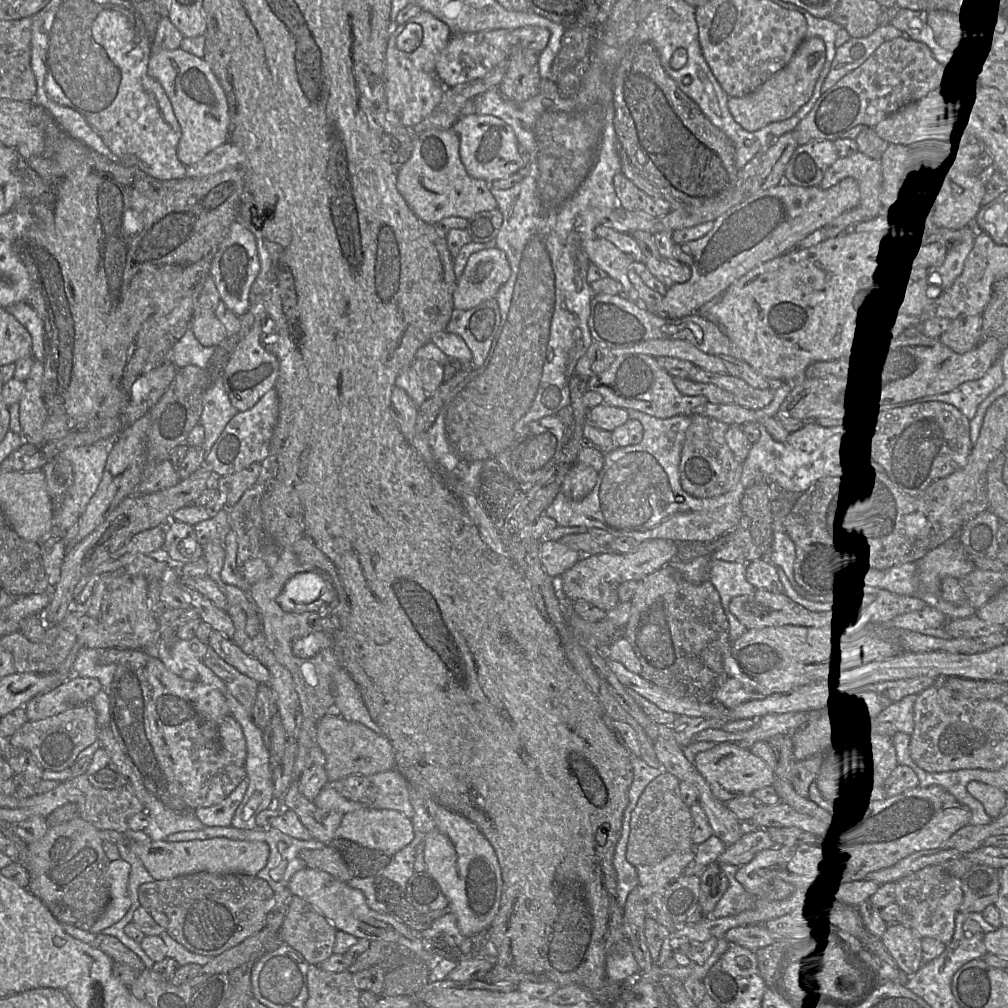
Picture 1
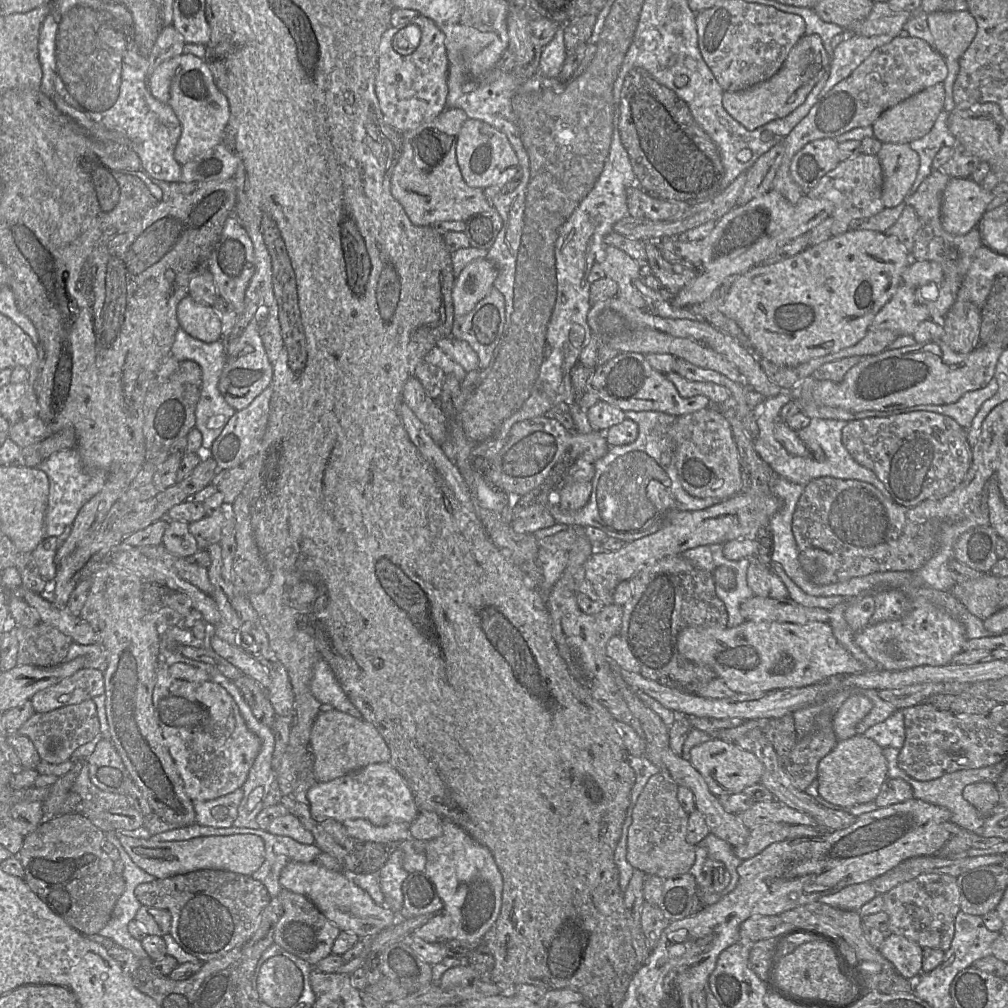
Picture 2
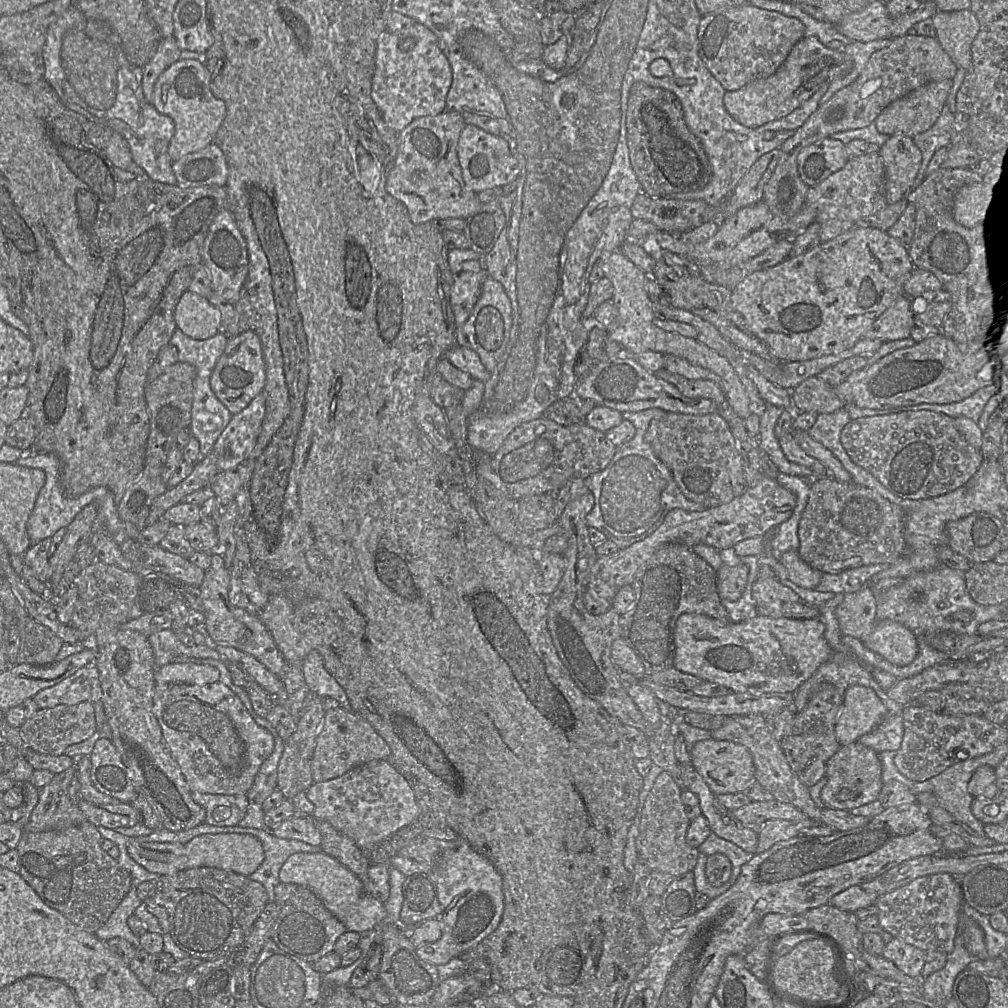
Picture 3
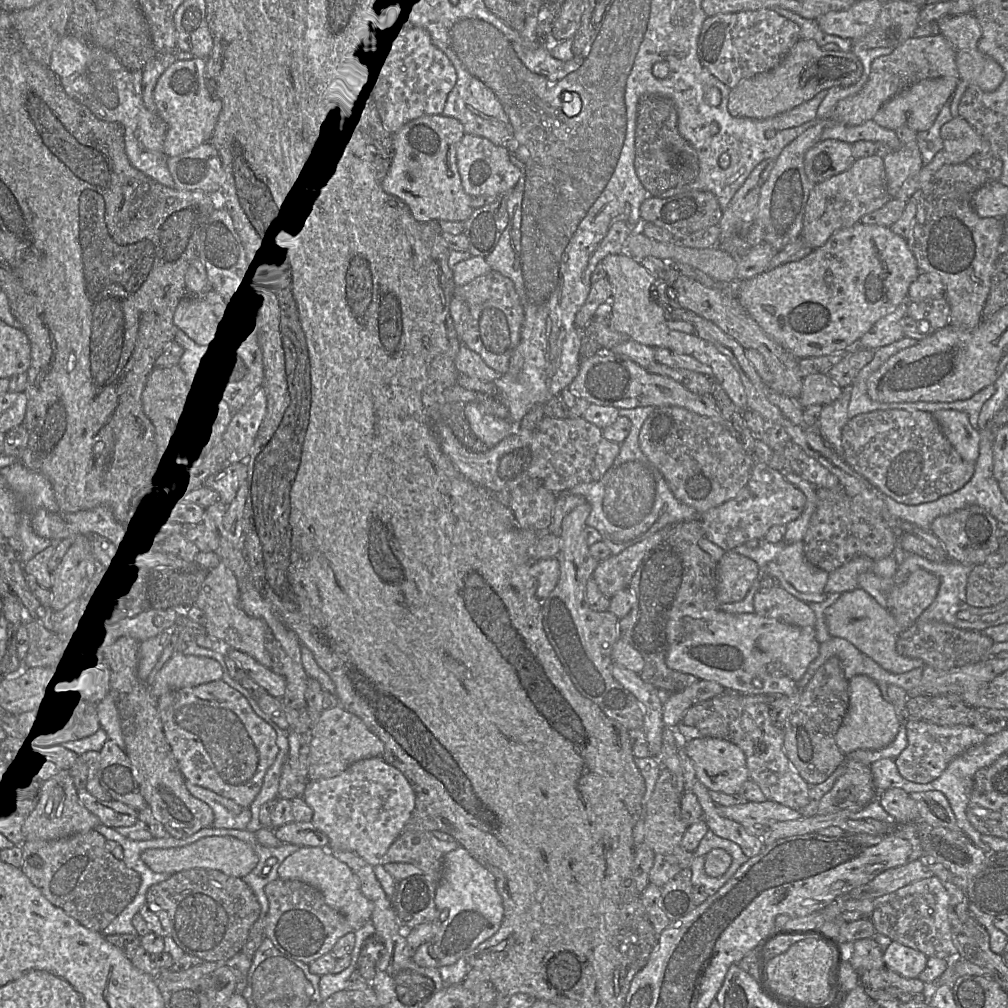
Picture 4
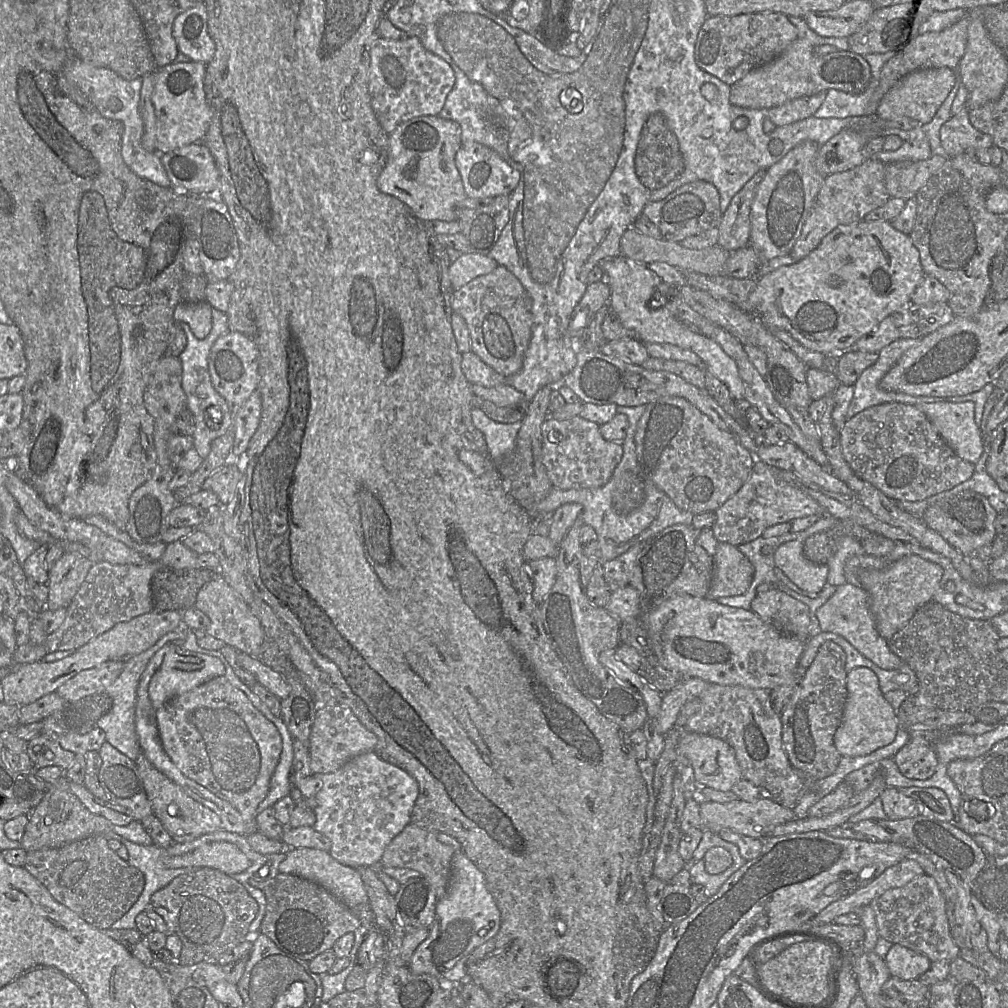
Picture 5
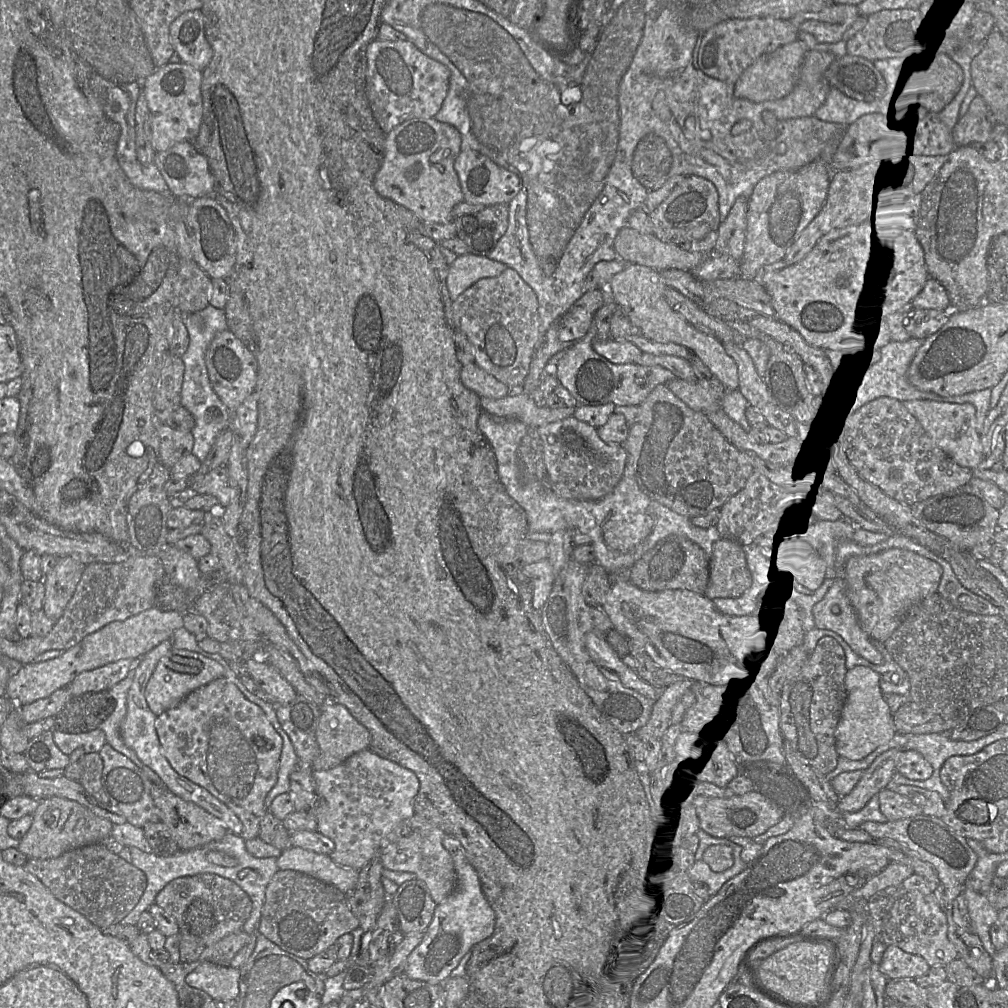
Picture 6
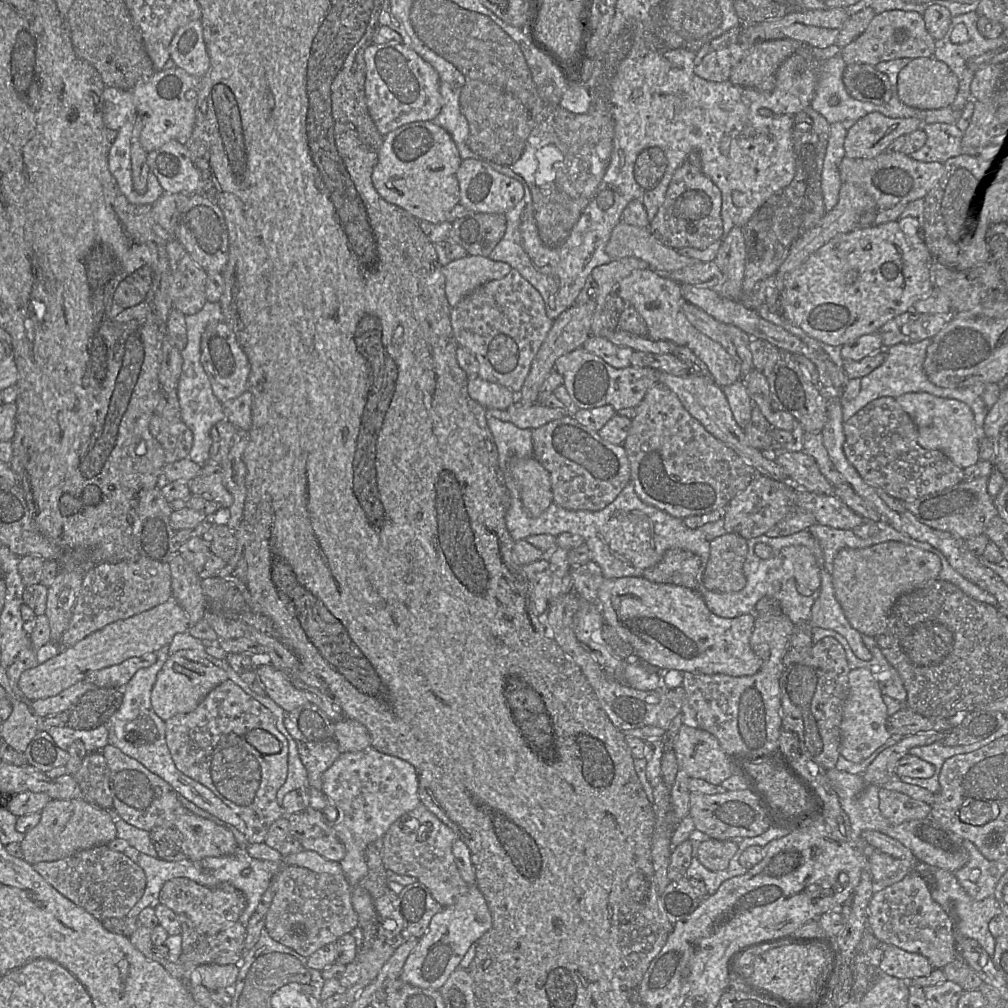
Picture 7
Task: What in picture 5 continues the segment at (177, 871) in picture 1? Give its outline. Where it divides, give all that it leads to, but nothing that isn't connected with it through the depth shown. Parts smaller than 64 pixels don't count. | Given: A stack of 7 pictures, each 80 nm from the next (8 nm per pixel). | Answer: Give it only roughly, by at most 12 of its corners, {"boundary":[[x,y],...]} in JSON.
{"boundary":[[207,843],[165,857],[167,869],[208,867],[230,876],[250,860],[236,845]]}

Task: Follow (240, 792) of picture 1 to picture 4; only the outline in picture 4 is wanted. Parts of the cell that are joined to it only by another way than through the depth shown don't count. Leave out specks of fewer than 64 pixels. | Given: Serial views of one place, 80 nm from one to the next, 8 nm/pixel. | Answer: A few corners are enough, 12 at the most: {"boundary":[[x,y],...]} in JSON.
{"boundary":[[186,783],[214,814],[213,828],[245,830],[249,807]]}

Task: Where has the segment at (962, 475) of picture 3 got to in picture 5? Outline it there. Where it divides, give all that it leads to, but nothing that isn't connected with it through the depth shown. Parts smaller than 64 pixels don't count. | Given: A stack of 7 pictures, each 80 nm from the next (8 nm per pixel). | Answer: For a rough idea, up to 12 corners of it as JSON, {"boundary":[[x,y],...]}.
{"boundary":[[918,407],[846,420],[842,455],[897,502],[969,480]]}

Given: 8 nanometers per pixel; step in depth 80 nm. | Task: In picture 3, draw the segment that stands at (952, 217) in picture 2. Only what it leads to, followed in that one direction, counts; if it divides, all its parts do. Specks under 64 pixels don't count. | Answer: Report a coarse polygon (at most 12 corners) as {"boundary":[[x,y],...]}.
{"boundary":[[983,182],[955,194],[953,217],[981,225],[1002,205],[1002,189]]}

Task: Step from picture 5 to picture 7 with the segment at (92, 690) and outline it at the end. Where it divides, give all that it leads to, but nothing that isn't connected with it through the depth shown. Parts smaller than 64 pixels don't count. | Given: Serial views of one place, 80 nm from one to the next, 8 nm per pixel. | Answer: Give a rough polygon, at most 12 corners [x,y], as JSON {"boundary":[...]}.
{"boundary":[[155,652],[94,671],[85,680],[98,688],[122,688],[156,660]]}

